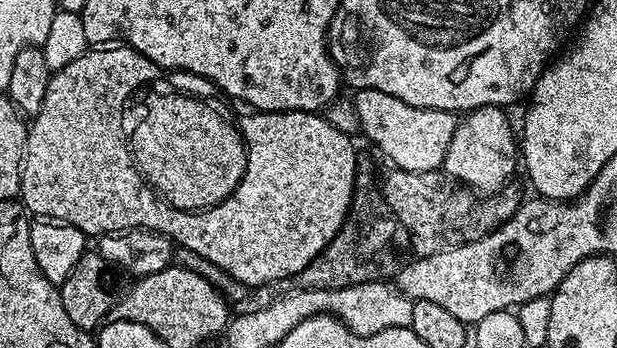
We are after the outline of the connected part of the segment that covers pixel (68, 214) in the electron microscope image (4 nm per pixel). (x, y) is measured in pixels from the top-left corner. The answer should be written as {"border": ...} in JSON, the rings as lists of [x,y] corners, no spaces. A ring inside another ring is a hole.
{"border":[[[126,43],[116,44],[114,47],[91,47],[88,48],[87,52],[83,53],[77,59],[73,59],[73,63],[69,63],[69,67],[61,67],[60,69],[52,72],[51,78],[49,79],[49,87],[45,91],[45,99],[41,103],[38,113],[34,114],[33,120],[30,122],[27,130],[27,151],[23,154],[23,182],[19,188],[21,194],[21,204],[28,214],[34,215],[39,219],[51,218],[57,221],[62,221],[64,225],[72,225],[77,227],[80,231],[88,235],[102,235],[104,233],[116,233],[117,231],[125,231],[126,229],[152,229],[154,233],[164,233],[167,237],[170,237],[172,242],[176,246],[188,249],[189,251],[197,251],[197,255],[202,255],[205,259],[209,259],[209,263],[217,263],[217,267],[221,267],[221,271],[229,271],[229,275],[233,275],[233,279],[237,279],[241,283],[245,283],[249,286],[257,285],[269,285],[274,286],[276,281],[287,281],[288,279],[294,279],[298,273],[305,271],[305,267],[309,267],[309,263],[313,263],[313,259],[317,259],[317,255],[321,255],[321,251],[325,251],[325,247],[333,240],[333,238],[342,229],[347,213],[351,209],[351,199],[355,195],[355,155],[357,152],[357,146],[354,145],[352,138],[346,133],[337,131],[337,127],[333,127],[333,123],[318,112],[313,113],[302,113],[301,111],[293,111],[292,113],[261,113],[258,111],[248,112],[248,117],[238,118],[237,128],[240,133],[243,134],[243,142],[247,148],[247,162],[245,163],[245,175],[241,179],[241,183],[236,189],[228,195],[224,201],[219,205],[215,205],[211,209],[200,209],[198,211],[192,211],[190,209],[174,209],[168,201],[162,200],[158,193],[148,185],[147,181],[139,174],[139,169],[135,165],[135,160],[131,157],[131,150],[129,148],[128,138],[125,136],[125,129],[123,133],[123,108],[127,105],[127,100],[138,91],[142,85],[147,85],[150,81],[155,81],[161,76],[161,70],[158,65],[154,65],[152,61],[145,55],[141,55],[137,50],[132,49],[130,45]]]}

